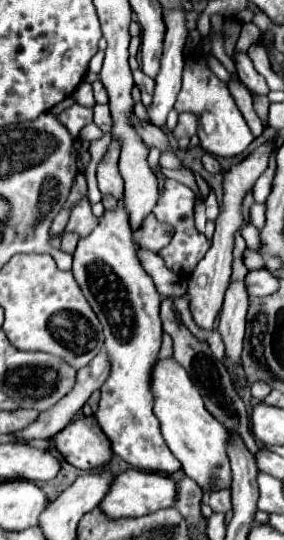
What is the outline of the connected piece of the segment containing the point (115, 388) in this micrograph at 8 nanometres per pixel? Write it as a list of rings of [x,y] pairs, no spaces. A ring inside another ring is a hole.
[[[122,199],[118,203],[118,211],[106,211],[102,223],[86,239],[78,241],[72,267],[86,301],[104,327],[104,347],[112,361],[112,373],[100,389],[102,397],[96,421],[108,435],[114,453],[128,465],[172,477],[180,471],[180,463],[166,447],[160,421],[152,411],[152,369],[158,361],[162,343],[162,325],[158,317],[162,299],[136,257],[136,243],[132,241],[126,211],[122,211]]]

